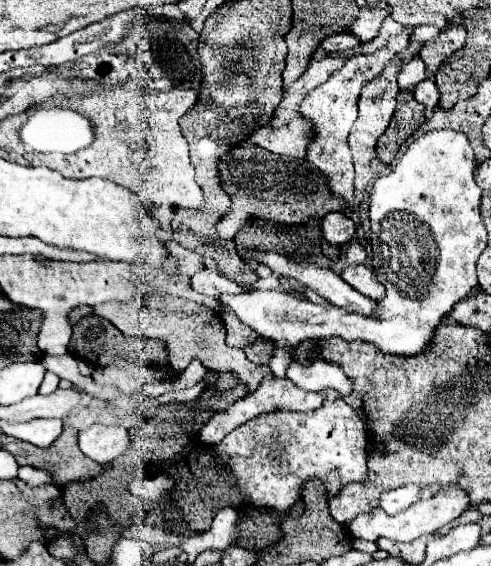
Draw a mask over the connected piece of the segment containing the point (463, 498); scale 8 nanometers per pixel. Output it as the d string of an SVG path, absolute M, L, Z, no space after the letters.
M450 483L448 487L442 487L440 491L436 491L432 497L414 503L402 515L390 517L382 509L374 509L370 513L362 513L350 523L350 533L354 537L362 537L362 539L368 539L368 541L376 541L378 537L386 537L386 539L394 539L394 541L414 541L414 539L418 539L418 537L422 537L426 533L434 533L434 529L444 527L450 519L460 517L462 511L468 505L470 505L468 491L464 487L460 487L458 483Z

